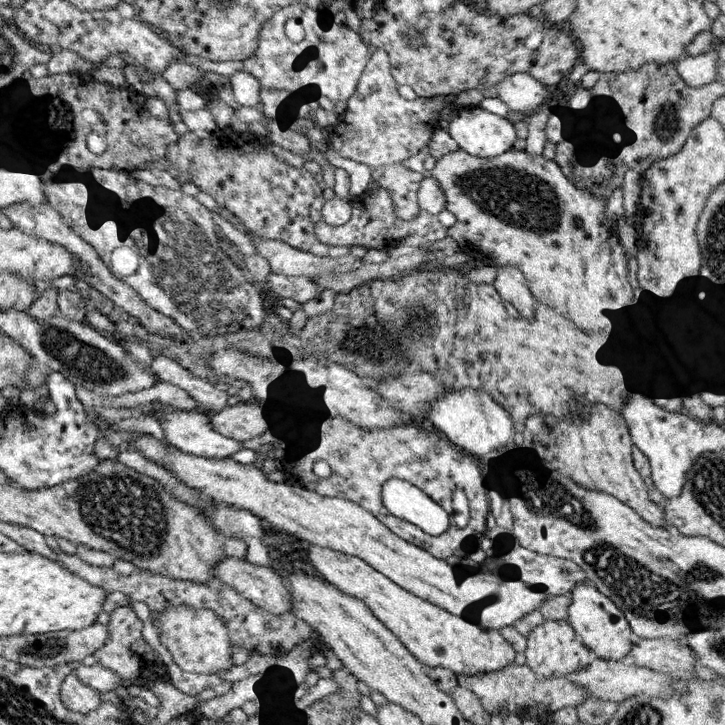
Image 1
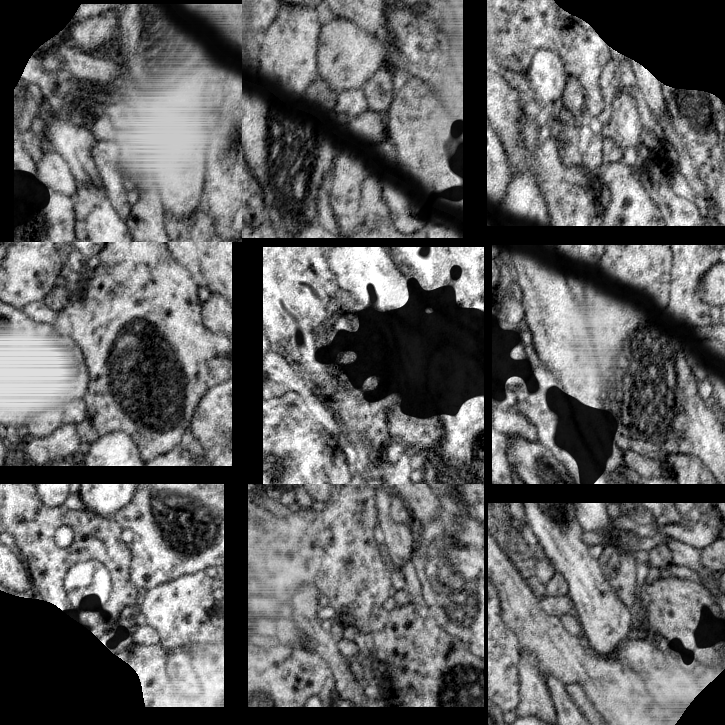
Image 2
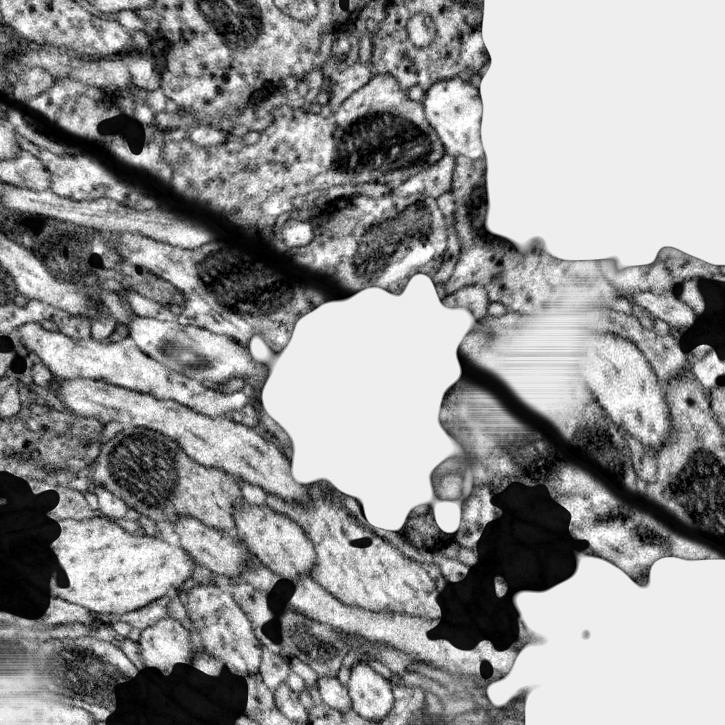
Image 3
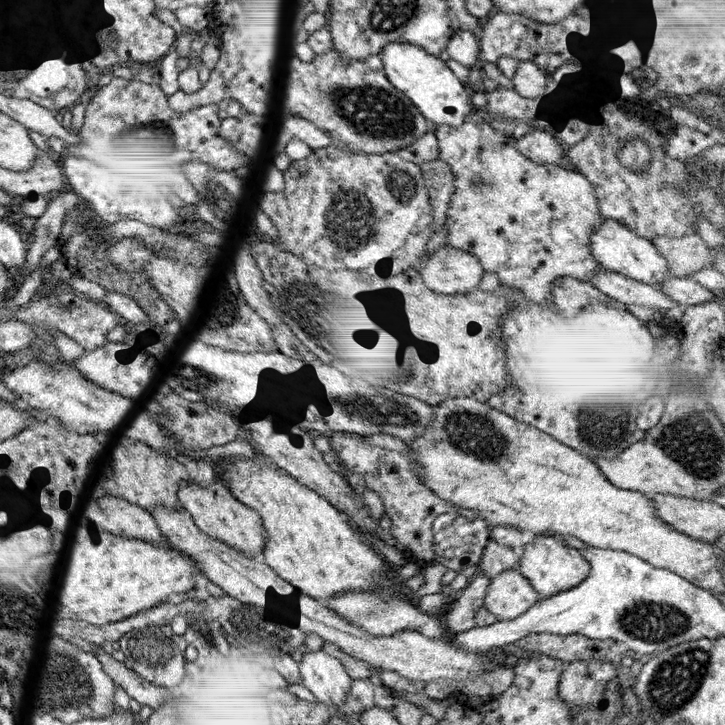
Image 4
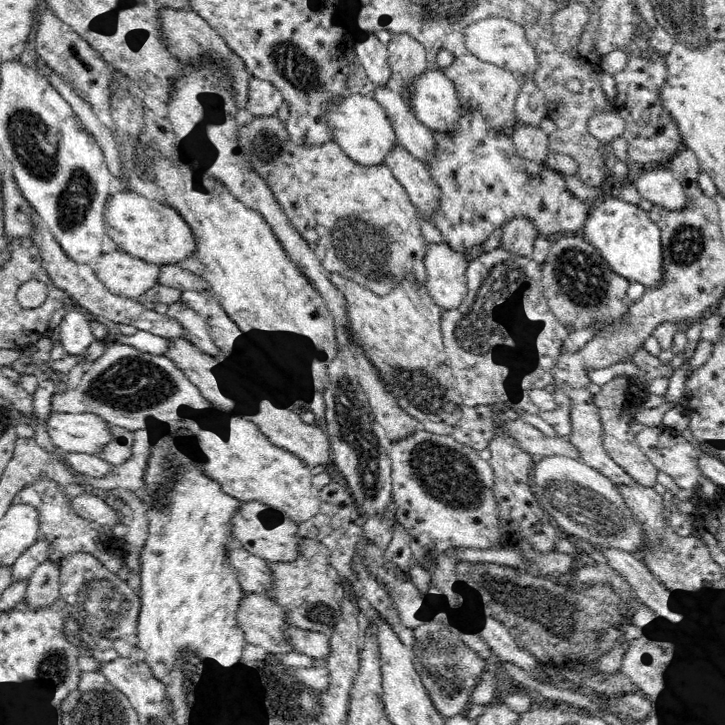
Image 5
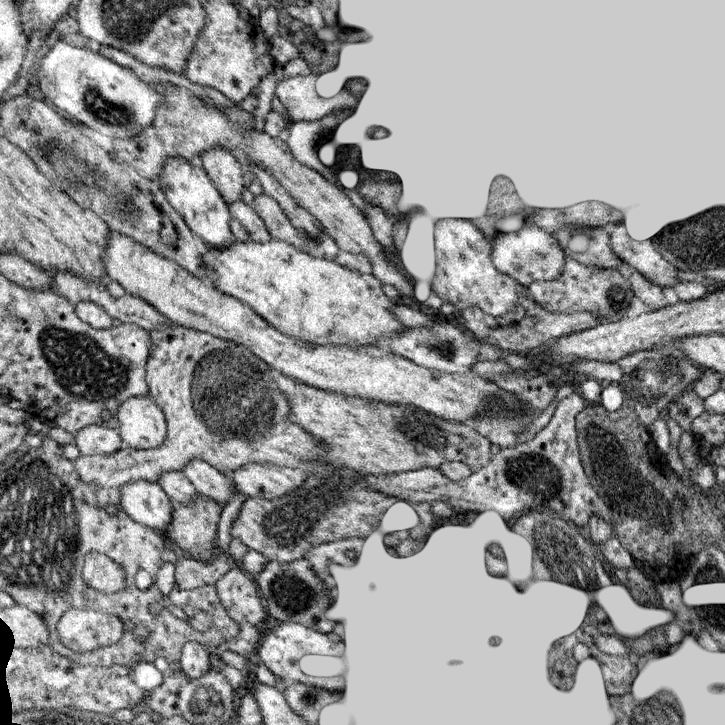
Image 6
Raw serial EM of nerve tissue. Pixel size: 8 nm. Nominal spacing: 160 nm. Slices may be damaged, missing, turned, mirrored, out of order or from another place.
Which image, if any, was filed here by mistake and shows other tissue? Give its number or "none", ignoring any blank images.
none

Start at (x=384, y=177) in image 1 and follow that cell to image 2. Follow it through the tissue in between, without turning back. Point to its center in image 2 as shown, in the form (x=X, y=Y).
(x=181, y=526)

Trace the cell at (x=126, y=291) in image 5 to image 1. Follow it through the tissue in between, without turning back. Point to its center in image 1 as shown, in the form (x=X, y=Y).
(x=549, y=649)

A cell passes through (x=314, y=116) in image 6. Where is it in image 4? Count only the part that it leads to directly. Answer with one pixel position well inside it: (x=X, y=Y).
(x=619, y=599)

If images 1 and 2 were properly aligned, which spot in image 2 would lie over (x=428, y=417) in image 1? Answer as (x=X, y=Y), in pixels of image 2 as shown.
(x=380, y=273)

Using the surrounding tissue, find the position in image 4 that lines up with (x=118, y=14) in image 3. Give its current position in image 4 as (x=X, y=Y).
(x=171, y=13)

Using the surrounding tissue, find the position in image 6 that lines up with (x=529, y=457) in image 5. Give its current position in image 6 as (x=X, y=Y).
(x=498, y=503)

